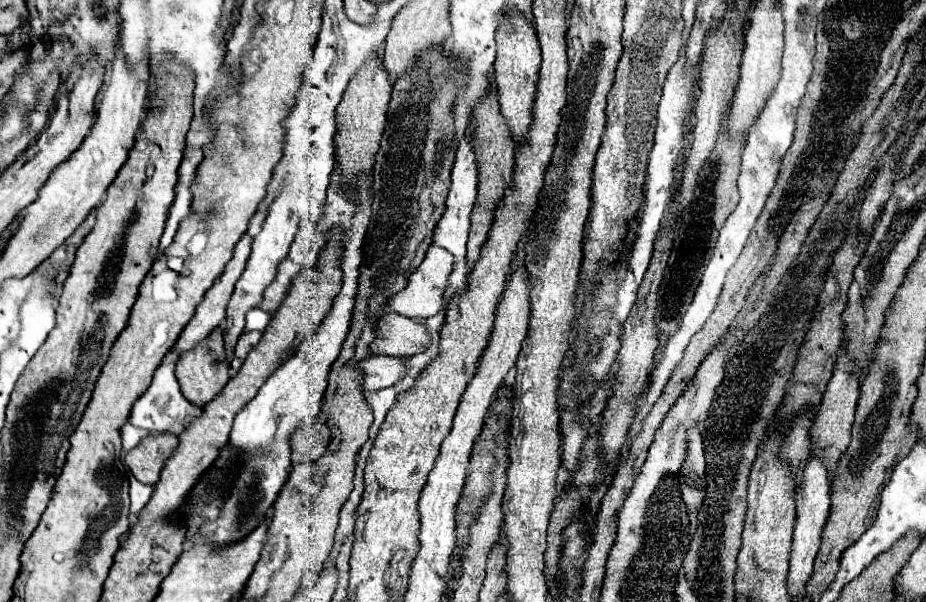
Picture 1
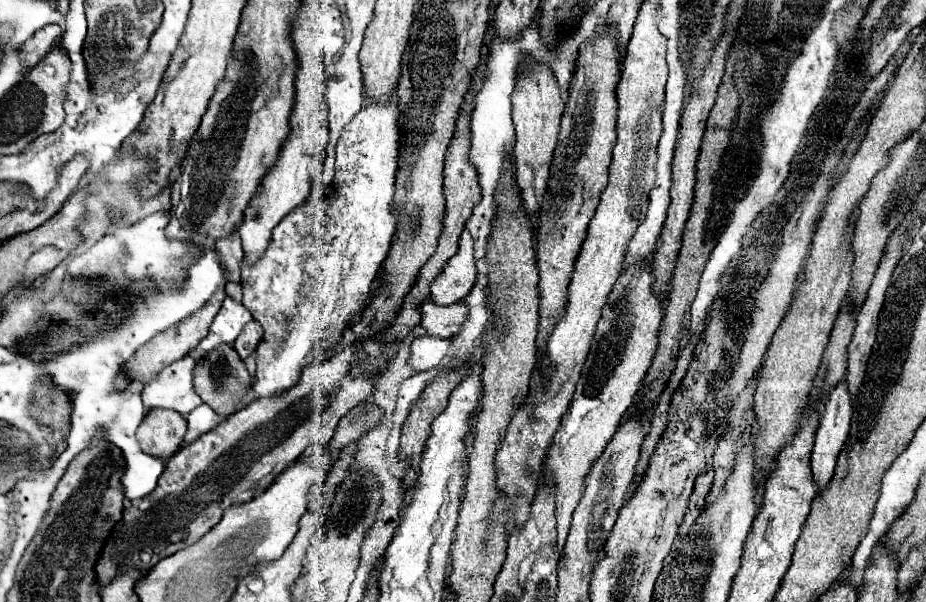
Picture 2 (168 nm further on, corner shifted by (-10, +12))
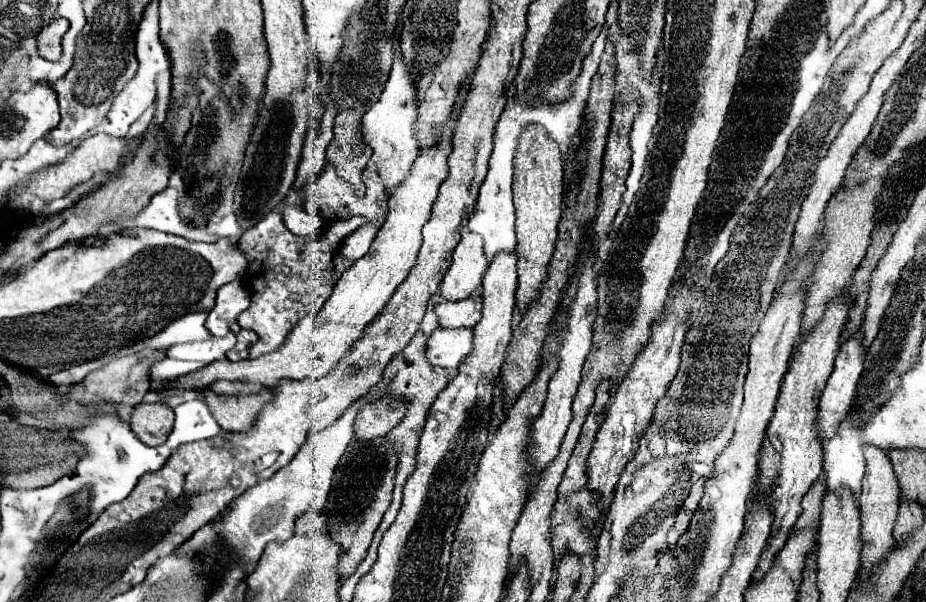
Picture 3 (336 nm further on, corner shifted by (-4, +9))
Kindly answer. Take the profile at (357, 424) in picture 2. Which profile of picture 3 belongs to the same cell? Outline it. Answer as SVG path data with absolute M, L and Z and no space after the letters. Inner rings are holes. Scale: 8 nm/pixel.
M382 397L374 403L366 403L356 415L354 435L364 441L382 437L400 423L402 415L404 403L396 401L394 397Z

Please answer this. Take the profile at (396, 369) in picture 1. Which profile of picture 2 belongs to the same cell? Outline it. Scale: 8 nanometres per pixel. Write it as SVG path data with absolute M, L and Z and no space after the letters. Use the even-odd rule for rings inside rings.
M422 336L416 338L412 344L412 358L410 366L418 372L430 370L442 364L444 356L450 350L452 340L450 338L438 338L438 336Z

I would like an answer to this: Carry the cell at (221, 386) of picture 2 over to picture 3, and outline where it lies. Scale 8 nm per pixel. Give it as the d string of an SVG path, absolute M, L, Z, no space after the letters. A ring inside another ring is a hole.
M266 389L250 395L218 395L214 391L200 391L200 397L224 431L242 433L252 427L262 405L272 399L272 391Z

